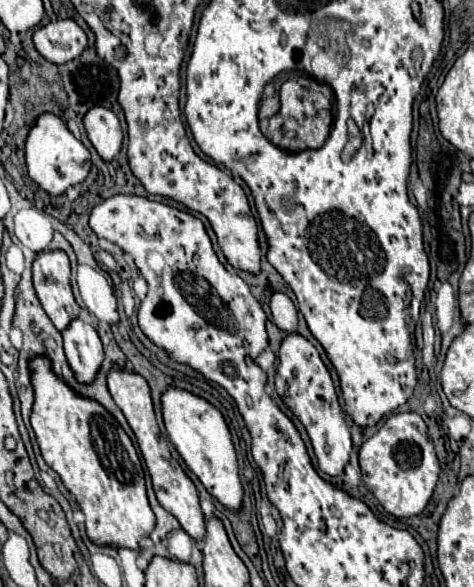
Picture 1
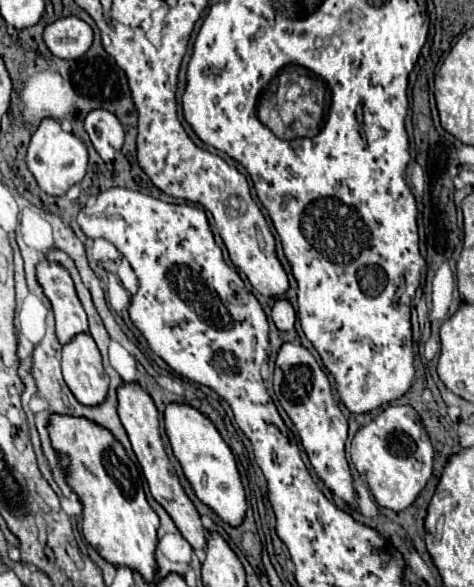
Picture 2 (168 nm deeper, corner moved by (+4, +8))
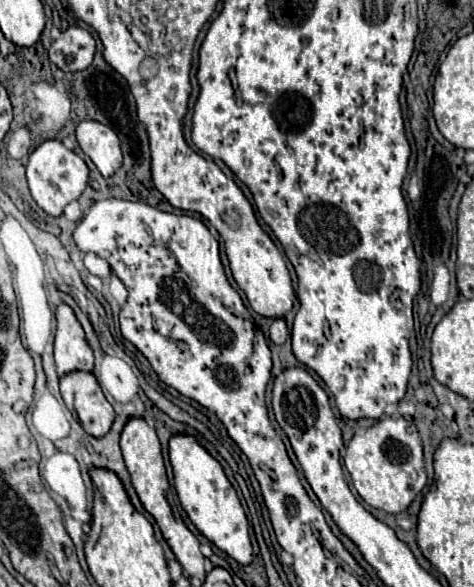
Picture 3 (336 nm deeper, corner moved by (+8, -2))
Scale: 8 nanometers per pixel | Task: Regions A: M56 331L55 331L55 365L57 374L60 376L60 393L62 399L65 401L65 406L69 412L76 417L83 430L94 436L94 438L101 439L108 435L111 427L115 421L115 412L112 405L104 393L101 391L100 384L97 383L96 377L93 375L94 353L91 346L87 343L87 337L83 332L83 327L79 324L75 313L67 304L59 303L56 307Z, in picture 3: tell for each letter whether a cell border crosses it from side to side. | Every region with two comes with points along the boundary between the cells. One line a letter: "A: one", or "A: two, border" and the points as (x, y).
A: two, border (92, 373), (90, 371), (78, 370), (71, 371), (60, 377)

